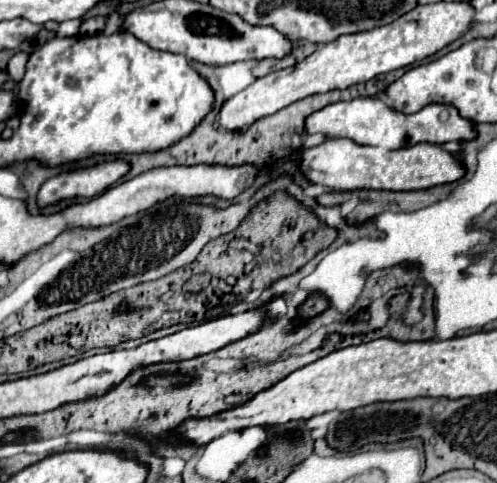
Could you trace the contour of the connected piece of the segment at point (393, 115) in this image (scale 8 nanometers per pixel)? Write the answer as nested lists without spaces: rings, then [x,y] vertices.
[[[380,96],[374,98],[354,98],[348,102],[330,104],[306,118],[306,132],[324,132],[330,138],[350,138],[358,144],[372,144],[384,150],[400,150],[420,142],[446,144],[446,142],[464,142],[478,136],[476,122],[460,116],[452,104],[428,104],[414,114],[396,112]]]

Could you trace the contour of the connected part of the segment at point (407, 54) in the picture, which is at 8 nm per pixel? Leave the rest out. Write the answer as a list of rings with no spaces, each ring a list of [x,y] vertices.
[[[436,2],[428,6],[416,6],[392,24],[368,32],[340,36],[334,42],[326,44],[322,50],[310,54],[306,60],[298,62],[296,66],[270,72],[242,92],[234,94],[230,100],[224,102],[222,110],[218,112],[218,124],[220,128],[228,128],[228,132],[246,132],[256,120],[276,114],[278,110],[310,94],[330,92],[336,88],[344,90],[348,86],[368,82],[378,74],[420,62],[460,38],[472,18],[474,8],[468,2]]]

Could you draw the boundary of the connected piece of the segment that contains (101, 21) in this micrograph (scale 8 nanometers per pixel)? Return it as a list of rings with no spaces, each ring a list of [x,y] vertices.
[[[94,16],[94,18],[88,18],[86,22],[82,22],[80,27],[80,35],[92,35],[96,32],[102,32],[106,26],[106,16]]]

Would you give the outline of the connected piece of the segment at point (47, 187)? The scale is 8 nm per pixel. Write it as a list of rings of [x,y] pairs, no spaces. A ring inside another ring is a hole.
[[[124,158],[102,160],[92,166],[74,168],[68,172],[60,172],[48,178],[36,196],[38,208],[46,208],[48,204],[60,204],[72,198],[94,198],[100,192],[108,190],[122,176],[130,172],[130,164]]]

